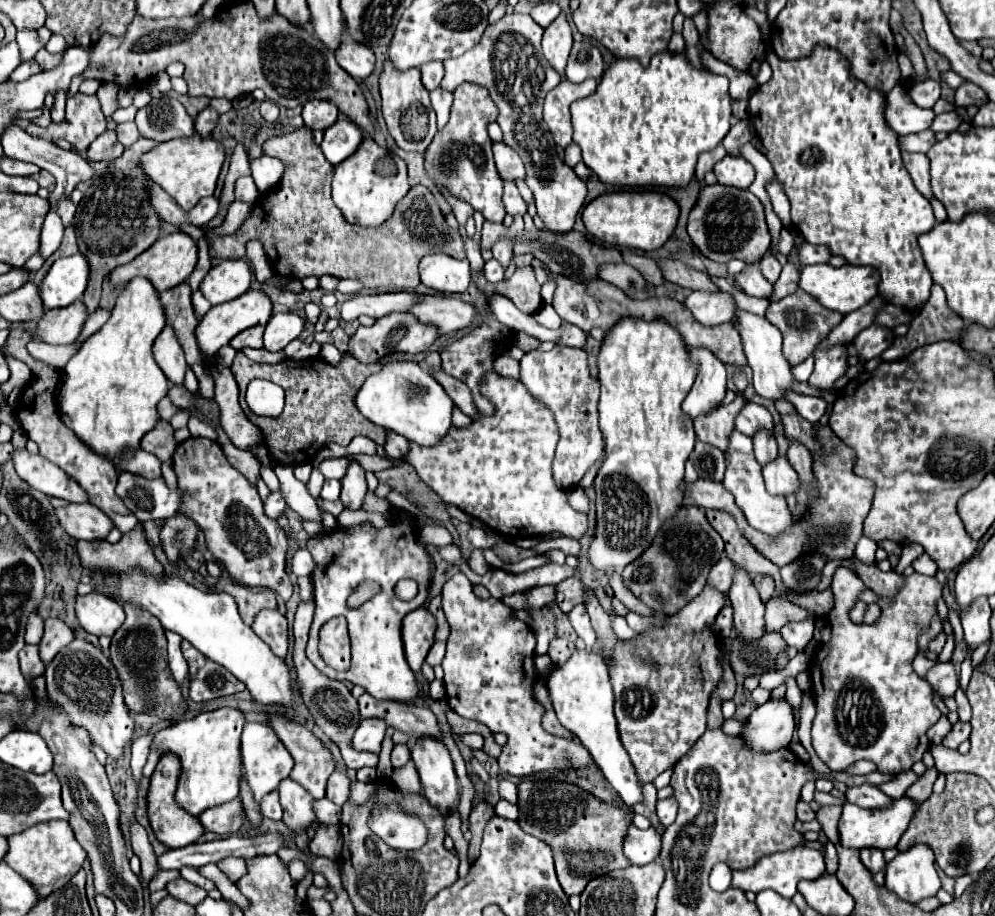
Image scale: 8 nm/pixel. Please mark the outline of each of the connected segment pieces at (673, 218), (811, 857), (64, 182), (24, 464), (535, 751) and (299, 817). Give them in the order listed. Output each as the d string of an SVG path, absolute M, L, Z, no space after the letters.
M613 191L603 193L587 203L583 209L583 223L591 237L605 245L617 245L619 249L641 249L641 251L655 251L659 249L673 233L679 217L679 205L661 191Z
M795 847L791 851L781 851L781 853L771 853L765 855L763 859L759 859L753 867L745 869L745 871L733 871L733 887L739 887L743 891L765 891L765 889L773 889L777 891L781 897L791 899L795 895L797 883L801 879L817 879L825 873L825 861L823 861L823 853L811 847Z
M11 127L5 131L3 135L3 149L5 149L5 155L7 157L13 157L13 159L19 159L19 161L29 161L29 163L35 163L39 165L41 169L49 171L51 175L55 175L57 179L57 187L51 195L51 199L59 199L63 193L71 193L75 189L75 185L83 183L83 181L89 181L95 177L95 169L91 167L91 163L87 159L83 159L77 151L65 151L61 147L57 147L55 143L51 141L45 141L45 139L39 139L39 137L31 137L27 135L21 127Z
M27 449L25 451L15 451L13 453L13 463L17 475L27 481L33 489L65 499L69 503L87 503L87 493L79 489L79 483L75 483L63 469L53 465L41 455L31 455Z
M465 573L453 575L443 585L441 597L443 597L445 617L451 625L447 653L445 653L445 659L441 663L441 667L445 671L443 681L447 687L447 703L461 717L485 723L493 733L499 733L499 731L507 733L509 741L499 755L501 771L509 773L509 775L523 777L523 775L531 775L537 771L593 765L589 751L581 743L559 739L541 727L541 717L543 717L545 709L533 697L533 683L535 683L537 671L535 671L535 661L533 661L535 635L531 633L531 629L523 621L511 619L511 609L503 601L499 601L495 597L489 597L487 601L483 601L483 599L475 597L473 583L469 581L469 577Z
M283 779L279 783L279 795L281 795L281 807L283 807L283 823L293 833L303 833L311 825L317 823L317 815L313 811L315 797L307 793L297 781Z

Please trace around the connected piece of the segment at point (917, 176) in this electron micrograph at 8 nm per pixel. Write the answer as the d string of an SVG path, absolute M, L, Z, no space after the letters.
M901 153L901 155L903 155L903 163L905 163L907 171L911 173L915 187L927 199L931 199L933 191L931 191L931 185L929 185L929 157L923 155L923 153Z

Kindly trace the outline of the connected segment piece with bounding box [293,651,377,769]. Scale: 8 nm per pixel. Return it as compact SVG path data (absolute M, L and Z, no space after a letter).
M299 651L293 653L293 663L295 663L295 671L297 671L297 685L299 685L299 691L301 691L301 697L303 697L305 705L307 705L307 709L311 711L317 727L333 743L337 743L347 767L351 767L351 769L377 767L377 757L373 753L355 751L353 745L351 745L353 731L355 731L357 721L359 721L359 707L357 707L357 699L351 695L347 685L319 673L319 669L315 669L315 665L311 665L311 661L307 661L307 657L303 653L299 653Z

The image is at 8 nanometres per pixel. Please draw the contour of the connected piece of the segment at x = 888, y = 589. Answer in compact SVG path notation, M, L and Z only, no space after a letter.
M853 559L857 565L857 575L859 579L877 595L887 595L887 597L895 597L895 593L899 593L899 585L903 585L903 577L897 575L895 571L883 573L877 569L877 565L863 565L857 559Z

